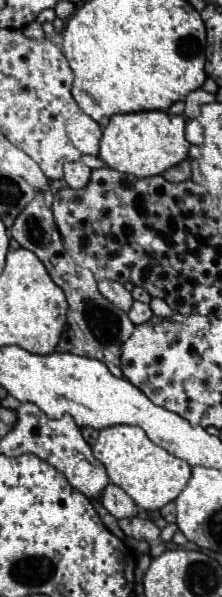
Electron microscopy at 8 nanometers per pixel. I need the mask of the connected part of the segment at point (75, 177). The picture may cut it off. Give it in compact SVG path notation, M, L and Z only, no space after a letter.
M80 161L66 163L64 165L64 181L72 189L82 189L90 181L90 169L86 165L82 165Z

